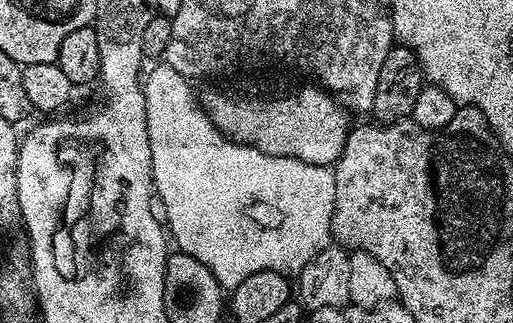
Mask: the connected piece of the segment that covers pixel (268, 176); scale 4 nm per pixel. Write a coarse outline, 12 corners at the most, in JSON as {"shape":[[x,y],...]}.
{"shape":[[143,77],[168,236],[222,290],[330,248],[335,175]]}

